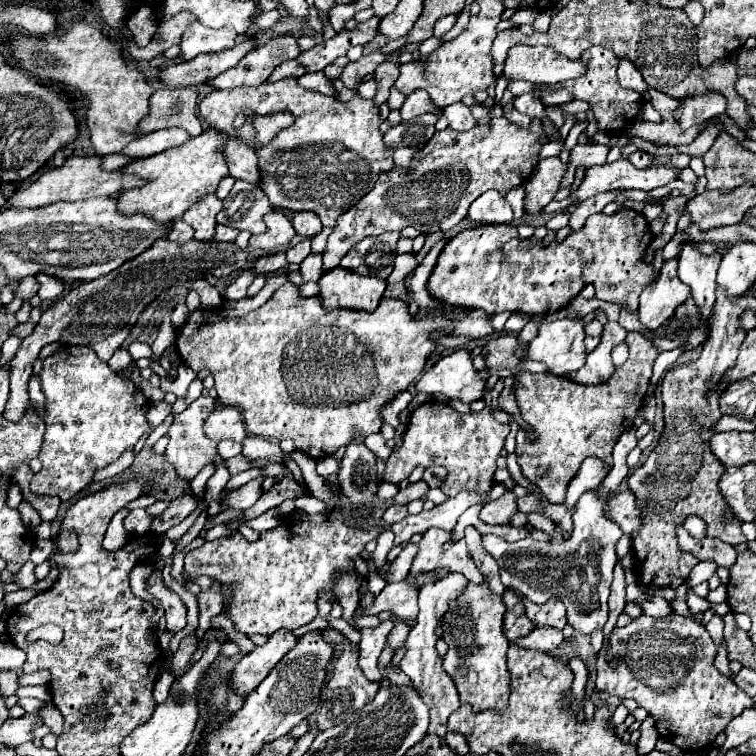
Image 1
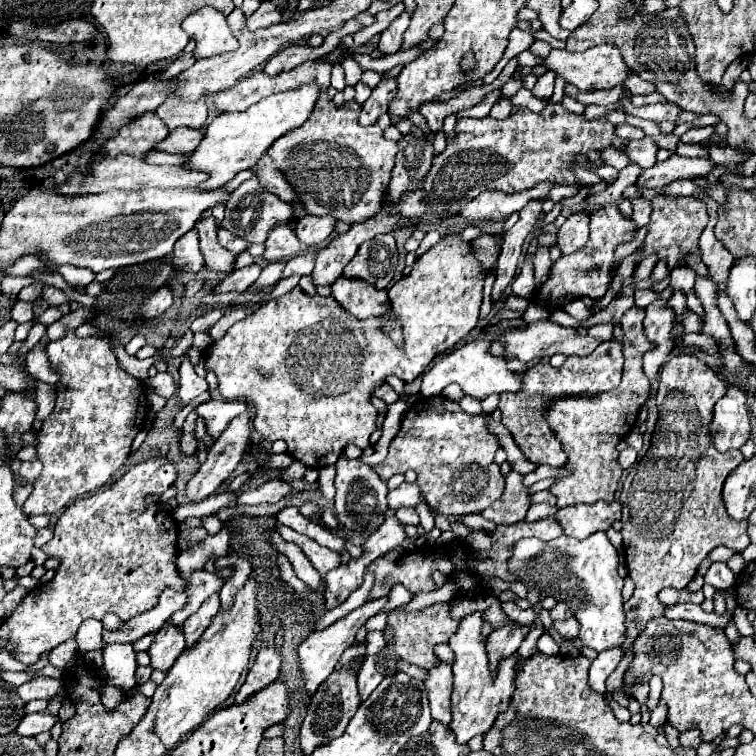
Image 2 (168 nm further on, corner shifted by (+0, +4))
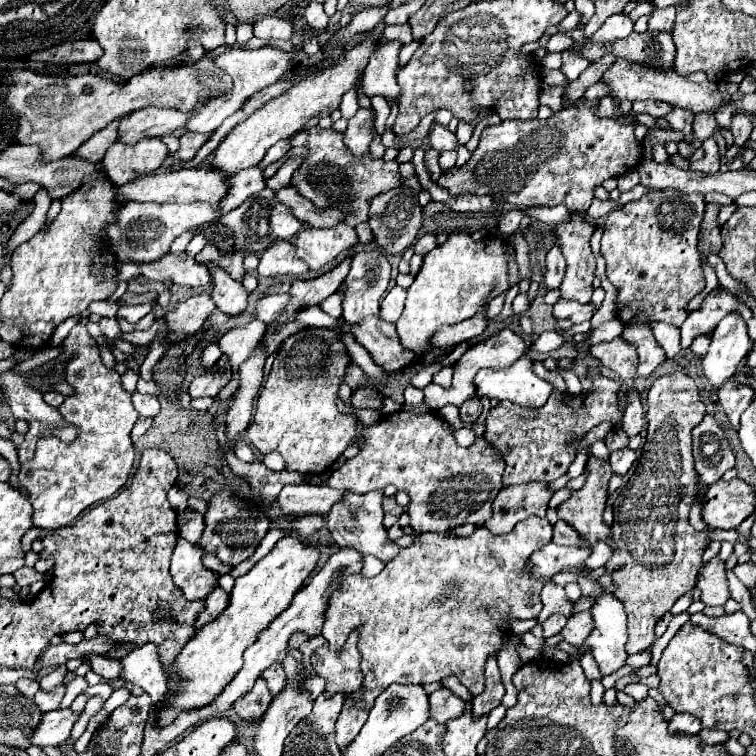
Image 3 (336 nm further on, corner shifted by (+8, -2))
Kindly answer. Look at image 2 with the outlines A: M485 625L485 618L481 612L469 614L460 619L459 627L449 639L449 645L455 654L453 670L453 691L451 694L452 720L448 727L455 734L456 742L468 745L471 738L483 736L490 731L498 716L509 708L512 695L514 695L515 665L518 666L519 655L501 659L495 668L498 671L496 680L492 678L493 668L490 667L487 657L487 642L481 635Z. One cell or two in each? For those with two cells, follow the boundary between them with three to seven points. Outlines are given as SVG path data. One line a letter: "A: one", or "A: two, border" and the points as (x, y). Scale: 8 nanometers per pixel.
A: one

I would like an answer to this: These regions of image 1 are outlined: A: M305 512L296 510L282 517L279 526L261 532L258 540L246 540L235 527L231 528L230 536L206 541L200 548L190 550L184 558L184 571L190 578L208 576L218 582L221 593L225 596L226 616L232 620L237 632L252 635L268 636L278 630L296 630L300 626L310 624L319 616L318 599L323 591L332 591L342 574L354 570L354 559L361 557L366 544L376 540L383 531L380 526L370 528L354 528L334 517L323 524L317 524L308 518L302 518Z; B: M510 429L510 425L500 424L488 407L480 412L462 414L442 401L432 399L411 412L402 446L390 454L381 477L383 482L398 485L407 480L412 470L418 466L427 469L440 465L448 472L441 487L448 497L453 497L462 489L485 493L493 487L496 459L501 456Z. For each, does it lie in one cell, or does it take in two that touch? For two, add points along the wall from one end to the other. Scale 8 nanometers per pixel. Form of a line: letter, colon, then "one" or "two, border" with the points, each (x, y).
A: one
B: one

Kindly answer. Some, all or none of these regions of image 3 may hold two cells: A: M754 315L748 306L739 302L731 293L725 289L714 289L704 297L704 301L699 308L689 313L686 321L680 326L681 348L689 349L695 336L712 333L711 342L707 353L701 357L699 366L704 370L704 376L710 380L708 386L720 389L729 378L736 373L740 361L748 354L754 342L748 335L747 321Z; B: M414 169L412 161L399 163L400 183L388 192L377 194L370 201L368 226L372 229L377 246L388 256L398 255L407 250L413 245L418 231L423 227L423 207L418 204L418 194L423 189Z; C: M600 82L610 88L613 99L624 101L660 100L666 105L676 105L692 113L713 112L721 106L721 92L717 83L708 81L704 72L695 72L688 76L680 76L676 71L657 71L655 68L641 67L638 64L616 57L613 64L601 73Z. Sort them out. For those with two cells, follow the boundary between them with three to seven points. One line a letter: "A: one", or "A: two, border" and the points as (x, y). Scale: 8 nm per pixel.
A: two, border (747, 320), (737, 311), (730, 311), (715, 326), (713, 333)
B: one
C: one

